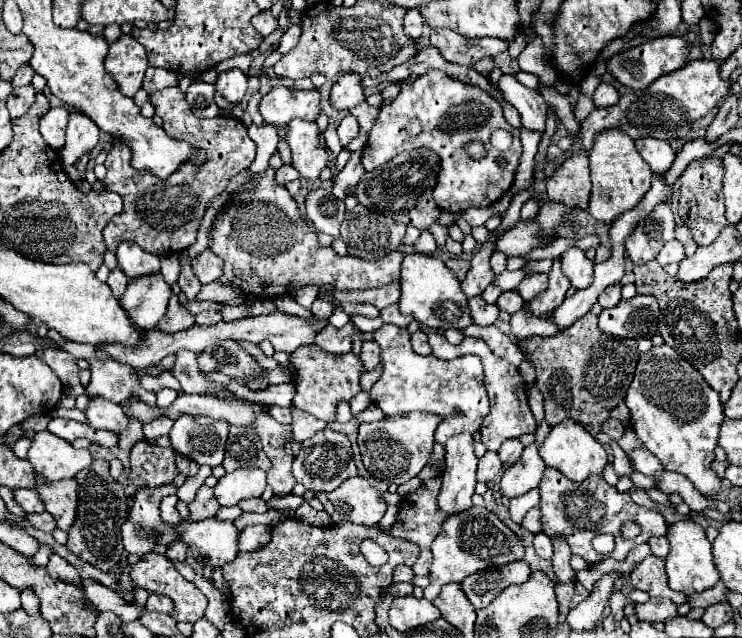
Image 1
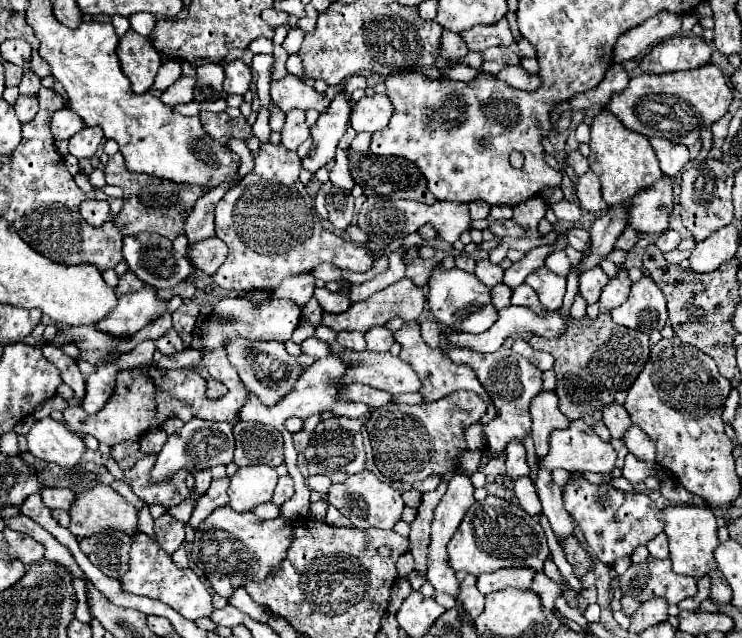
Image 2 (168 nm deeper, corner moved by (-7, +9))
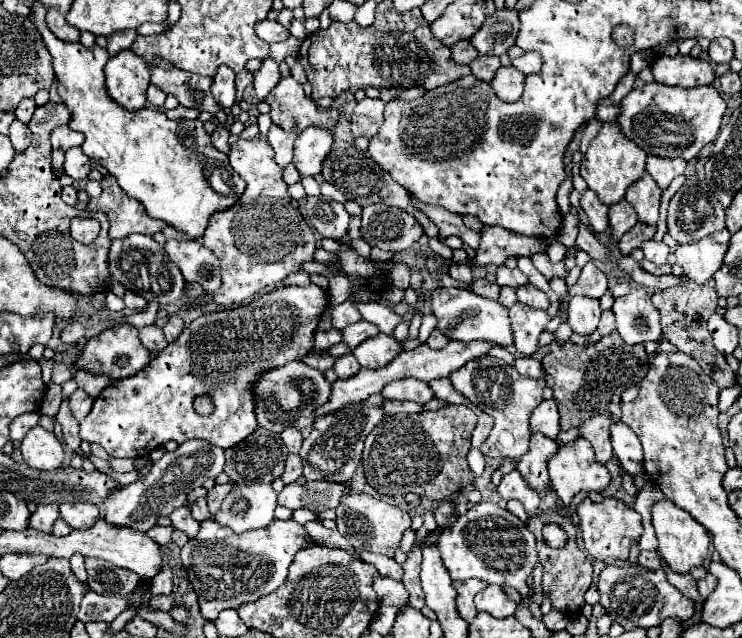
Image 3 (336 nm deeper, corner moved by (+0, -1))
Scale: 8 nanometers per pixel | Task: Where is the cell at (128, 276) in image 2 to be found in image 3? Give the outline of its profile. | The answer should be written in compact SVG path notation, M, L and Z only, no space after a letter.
M127 291L125 297L123 297L123 301L125 301L127 309L131 309L131 311L141 311L141 309L147 307L147 301L141 295L135 295L133 291Z

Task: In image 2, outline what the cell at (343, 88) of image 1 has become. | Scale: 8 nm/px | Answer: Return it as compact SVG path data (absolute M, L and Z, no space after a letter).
M340 89L330 103L328 111L320 115L318 123L312 127L312 139L314 145L310 153L302 159L302 167L308 171L316 171L324 167L328 161L334 159L334 151L342 135L348 127L348 115L350 115L350 99L344 89Z

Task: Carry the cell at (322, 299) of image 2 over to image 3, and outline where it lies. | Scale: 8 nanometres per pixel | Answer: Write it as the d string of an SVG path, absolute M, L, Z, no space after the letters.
M345 301L345 303L335 305L335 307L331 309L331 319L333 319L333 327L335 327L335 329L345 329L347 325L361 321L363 317L361 317L361 313L357 311L355 303Z

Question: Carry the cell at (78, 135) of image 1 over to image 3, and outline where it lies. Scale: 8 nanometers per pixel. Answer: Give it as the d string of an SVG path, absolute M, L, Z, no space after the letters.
M73 147L65 153L65 175L69 175L73 181L85 181L91 171L89 157L81 151L81 147Z

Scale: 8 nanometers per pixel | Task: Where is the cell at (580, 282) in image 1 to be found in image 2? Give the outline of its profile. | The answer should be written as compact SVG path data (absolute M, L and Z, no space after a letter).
M598 265L586 271L584 275L580 275L580 293L586 299L586 303L596 303L606 283L608 283L608 275Z

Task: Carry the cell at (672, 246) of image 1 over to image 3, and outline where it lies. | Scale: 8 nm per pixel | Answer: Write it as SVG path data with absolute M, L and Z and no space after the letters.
M645 241L643 245L641 245L641 251L643 251L643 255L645 255L645 259L649 259L649 261L653 261L655 265L663 265L663 263L667 263L667 255L669 255L669 247L663 243L663 241Z

